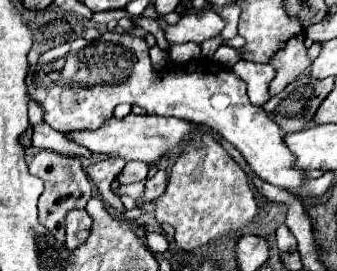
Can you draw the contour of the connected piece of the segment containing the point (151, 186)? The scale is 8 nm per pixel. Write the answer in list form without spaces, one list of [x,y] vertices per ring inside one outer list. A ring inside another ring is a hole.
[[[158,171],[154,177],[146,179],[146,187],[144,187],[144,193],[140,199],[136,199],[136,205],[138,209],[142,209],[144,203],[148,201],[154,201],[156,197],[160,197],[166,189],[166,171]]]

